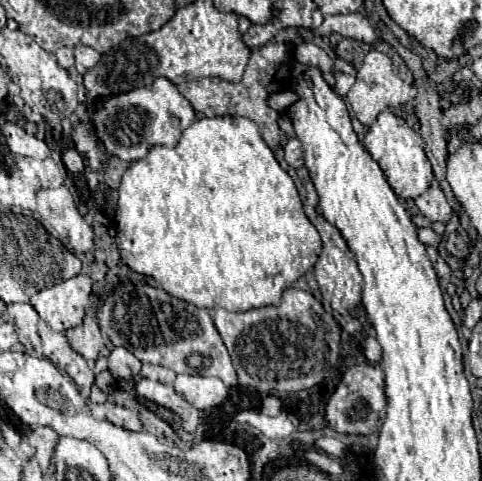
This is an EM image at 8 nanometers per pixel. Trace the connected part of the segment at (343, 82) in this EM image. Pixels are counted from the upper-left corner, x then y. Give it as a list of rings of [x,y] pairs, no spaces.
[[[339,73],[337,75],[337,93],[343,97],[349,89],[351,89],[351,85],[355,83],[355,77],[353,75],[345,75],[345,73]]]

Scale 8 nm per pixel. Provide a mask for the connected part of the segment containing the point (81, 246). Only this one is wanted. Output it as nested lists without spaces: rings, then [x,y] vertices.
[[[65,187],[37,191],[37,209],[40,222],[47,232],[59,238],[66,235],[69,247],[75,253],[93,251],[93,229],[79,215],[73,195]]]

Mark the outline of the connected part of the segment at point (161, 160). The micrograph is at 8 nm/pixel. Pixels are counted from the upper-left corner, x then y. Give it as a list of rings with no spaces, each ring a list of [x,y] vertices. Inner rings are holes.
[[[217,115],[217,117],[195,119],[193,125],[183,131],[183,137],[175,147],[161,147],[161,145],[151,147],[147,157],[131,163],[131,167],[123,173],[123,179],[119,185],[119,201],[116,206],[117,237],[115,237],[115,241],[117,241],[119,253],[121,253],[121,261],[125,265],[129,265],[135,273],[153,277],[159,283],[159,287],[163,287],[169,295],[183,299],[187,303],[193,303],[197,307],[205,307],[205,309],[223,307],[227,311],[247,311],[247,309],[255,309],[255,307],[277,305],[281,301],[281,293],[287,287],[291,287],[309,267],[313,267],[321,253],[319,233],[311,225],[307,215],[303,213],[303,203],[299,199],[293,179],[277,163],[273,151],[267,147],[267,143],[261,137],[257,123],[247,117]]]

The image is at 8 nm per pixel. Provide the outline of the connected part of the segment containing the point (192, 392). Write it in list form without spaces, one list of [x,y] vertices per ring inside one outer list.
[[[177,375],[175,391],[179,391],[179,395],[183,395],[197,409],[221,405],[229,393],[221,379],[203,375]]]

